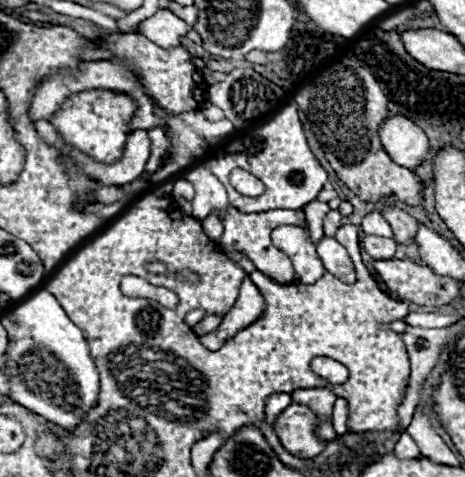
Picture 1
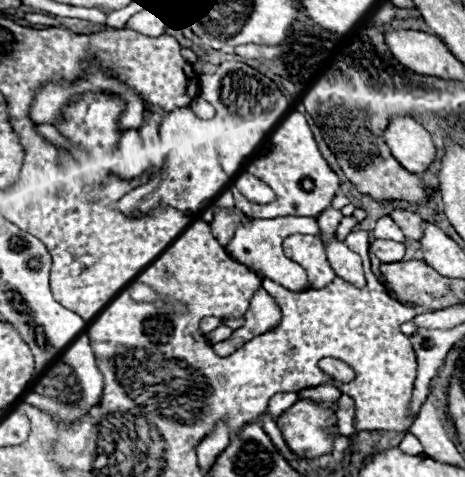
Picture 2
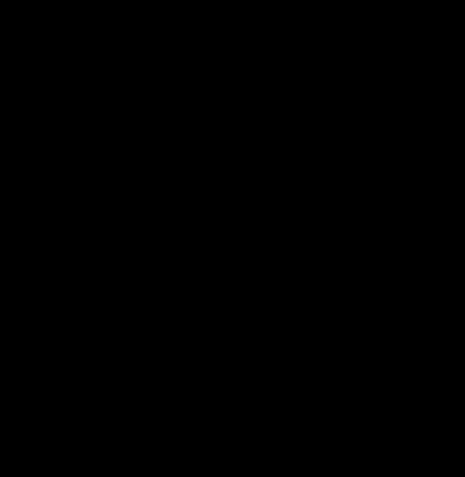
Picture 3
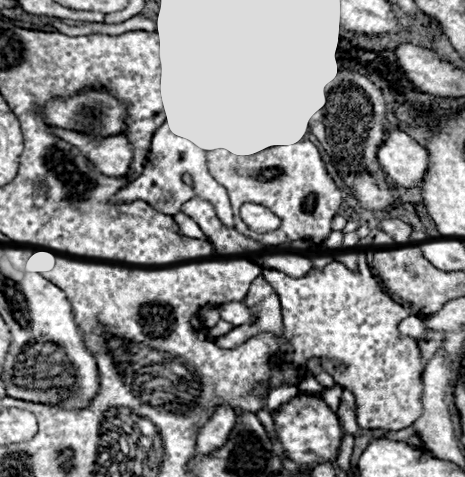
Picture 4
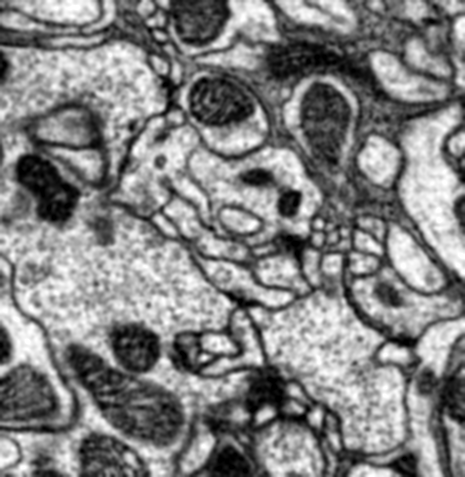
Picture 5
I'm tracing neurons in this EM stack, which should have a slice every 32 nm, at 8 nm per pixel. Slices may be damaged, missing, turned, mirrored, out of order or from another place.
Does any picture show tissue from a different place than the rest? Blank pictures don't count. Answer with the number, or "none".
none

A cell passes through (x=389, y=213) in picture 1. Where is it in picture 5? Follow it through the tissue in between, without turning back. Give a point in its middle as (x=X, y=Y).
(x=378, y=227)

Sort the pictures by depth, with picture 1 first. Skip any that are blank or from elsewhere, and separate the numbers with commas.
1, 2, 4, 5

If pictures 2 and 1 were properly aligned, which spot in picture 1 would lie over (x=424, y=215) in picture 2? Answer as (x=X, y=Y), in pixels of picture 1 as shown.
(x=414, y=210)

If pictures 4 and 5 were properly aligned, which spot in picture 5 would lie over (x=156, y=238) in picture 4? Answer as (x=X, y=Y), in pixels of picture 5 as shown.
(x=136, y=243)

